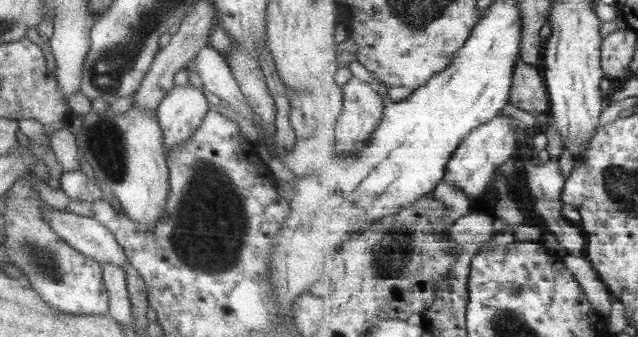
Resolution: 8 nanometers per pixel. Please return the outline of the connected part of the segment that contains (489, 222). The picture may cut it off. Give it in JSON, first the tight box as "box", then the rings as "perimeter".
{"box":[450,213,495,244],"perimeter":[[[471,213],[463,219],[459,219],[450,229],[451,239],[457,243],[479,243],[485,244],[495,236],[495,219],[489,215],[479,215]]]}

